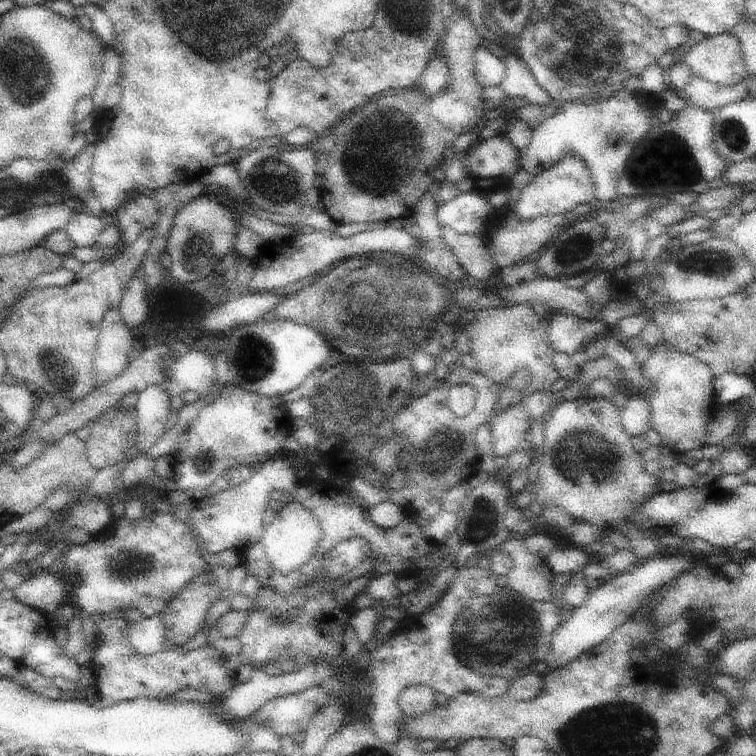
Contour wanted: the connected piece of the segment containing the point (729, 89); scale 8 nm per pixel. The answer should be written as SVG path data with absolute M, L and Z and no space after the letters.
M691 76L685 90L681 92L681 96L685 98L687 104L713 112L713 116L715 116L717 110L739 102L741 98L749 96L749 92L745 88L745 82L735 84L735 86L719 86L701 76Z

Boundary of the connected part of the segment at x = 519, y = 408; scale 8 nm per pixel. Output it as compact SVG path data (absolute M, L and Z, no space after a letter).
M519 400L513 406L507 406L501 414L491 418L491 442L493 442L493 454L495 456L511 456L517 450L533 452L533 446L527 440L529 432L529 412L523 410L523 400Z

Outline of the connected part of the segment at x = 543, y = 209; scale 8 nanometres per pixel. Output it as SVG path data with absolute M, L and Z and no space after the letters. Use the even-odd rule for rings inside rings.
M567 154L567 158L563 158L561 162L557 162L549 170L537 174L521 190L521 198L519 198L519 202L515 202L515 208L519 212L519 218L523 222L527 222L527 220L535 220L541 216L573 212L577 204L585 204L585 202L593 204L595 198L597 198L597 190L595 190L595 182L593 182L589 166L577 154Z

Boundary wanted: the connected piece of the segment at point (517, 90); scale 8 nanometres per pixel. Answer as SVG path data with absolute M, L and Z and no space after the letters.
M507 54L503 58L503 62L507 68L507 74L505 74L503 82L499 84L499 88L509 98L523 98L527 104L537 104L537 106L555 104L555 100L543 88L539 88L539 84L535 82L533 74L529 72L529 68L525 66L525 62L521 58Z

